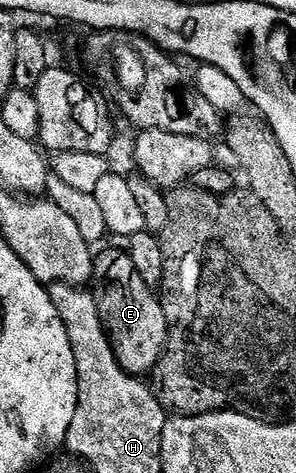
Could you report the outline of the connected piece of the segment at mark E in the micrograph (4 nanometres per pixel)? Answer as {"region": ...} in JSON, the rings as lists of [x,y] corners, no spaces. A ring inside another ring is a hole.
{"region":[[[123,247],[108,248],[94,260],[94,295],[98,314],[108,332],[116,360],[132,376],[144,378],[155,369],[168,344],[168,316],[161,297],[134,270],[134,262]]]}

